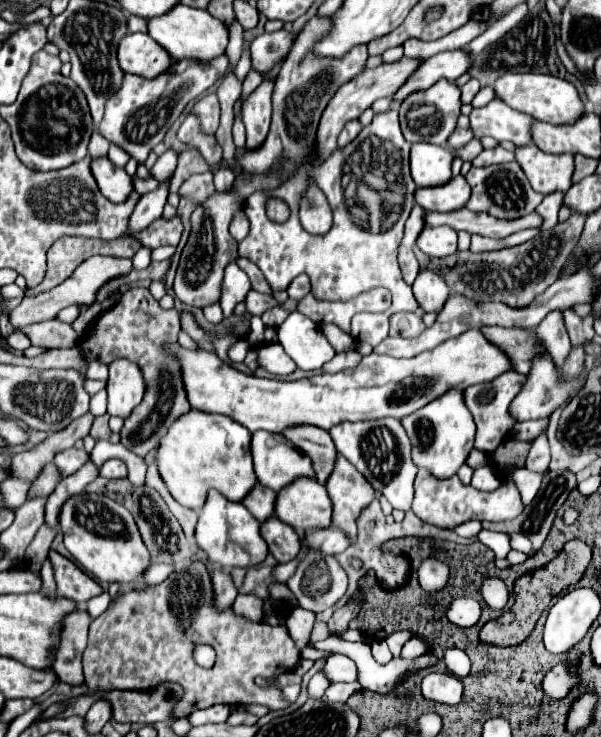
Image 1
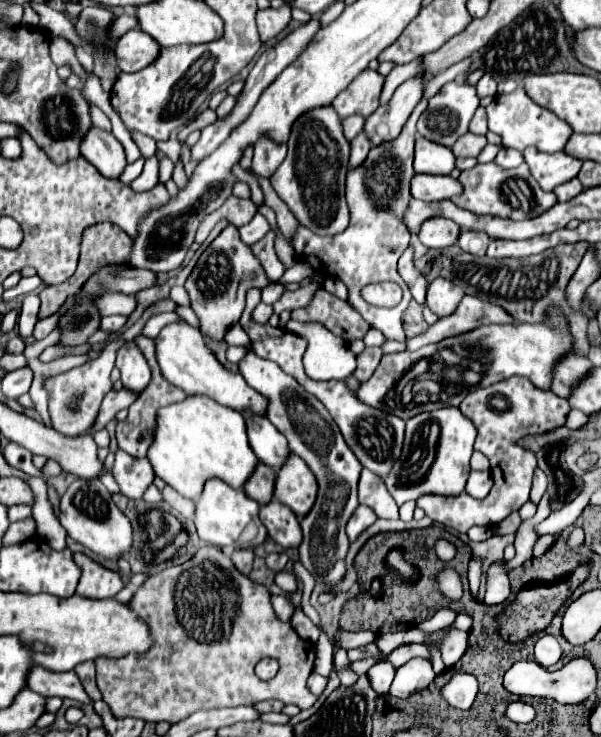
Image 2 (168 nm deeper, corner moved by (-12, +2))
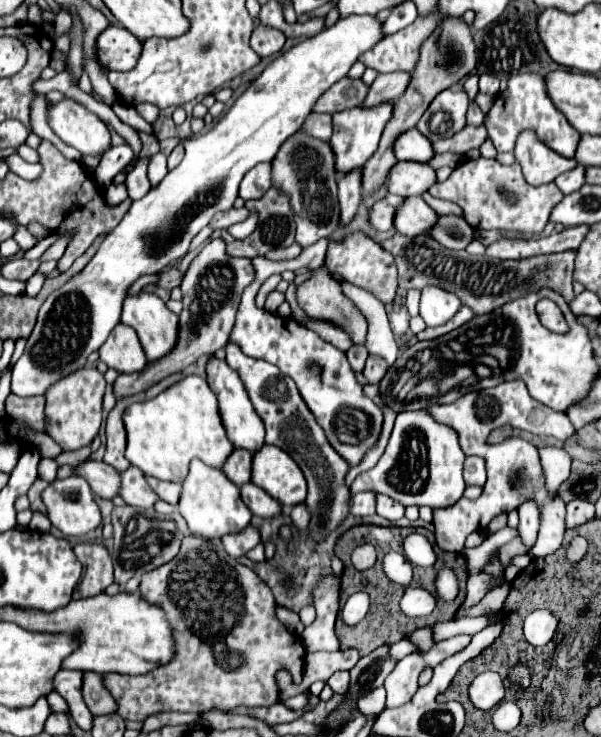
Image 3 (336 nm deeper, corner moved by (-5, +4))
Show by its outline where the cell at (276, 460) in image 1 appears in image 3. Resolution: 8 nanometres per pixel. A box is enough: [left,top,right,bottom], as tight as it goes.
[207,358,265,454]

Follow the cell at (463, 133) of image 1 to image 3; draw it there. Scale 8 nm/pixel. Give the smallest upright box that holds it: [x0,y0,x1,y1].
[467,102,483,126]

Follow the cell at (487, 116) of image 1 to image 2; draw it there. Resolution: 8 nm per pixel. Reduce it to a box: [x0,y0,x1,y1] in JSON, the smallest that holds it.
[486,86,574,152]

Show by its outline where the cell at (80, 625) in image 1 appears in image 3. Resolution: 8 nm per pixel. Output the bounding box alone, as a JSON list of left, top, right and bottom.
[83,672,115,716]

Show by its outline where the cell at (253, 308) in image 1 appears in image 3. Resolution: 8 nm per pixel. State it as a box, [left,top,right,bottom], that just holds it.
[297,266,367,344]

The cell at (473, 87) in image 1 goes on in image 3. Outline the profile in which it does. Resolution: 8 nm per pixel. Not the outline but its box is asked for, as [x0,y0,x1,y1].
[479,74,499,96]

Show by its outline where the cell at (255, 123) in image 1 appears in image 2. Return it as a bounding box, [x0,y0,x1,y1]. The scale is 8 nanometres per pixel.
[252,138,286,178]

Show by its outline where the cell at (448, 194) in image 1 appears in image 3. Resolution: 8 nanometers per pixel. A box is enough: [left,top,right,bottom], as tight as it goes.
[389,162,437,198]

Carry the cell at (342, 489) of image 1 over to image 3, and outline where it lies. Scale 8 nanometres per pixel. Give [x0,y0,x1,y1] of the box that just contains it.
[375,494,405,520]

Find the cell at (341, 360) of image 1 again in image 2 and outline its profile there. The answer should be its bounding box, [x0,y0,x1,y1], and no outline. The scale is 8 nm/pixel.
[356,348,382,382]

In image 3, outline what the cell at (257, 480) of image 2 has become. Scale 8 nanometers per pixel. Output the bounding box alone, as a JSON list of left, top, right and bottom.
[223,450,253,486]

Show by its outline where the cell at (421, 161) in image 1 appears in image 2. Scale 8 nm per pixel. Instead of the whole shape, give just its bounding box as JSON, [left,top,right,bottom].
[414,138,454,174]

